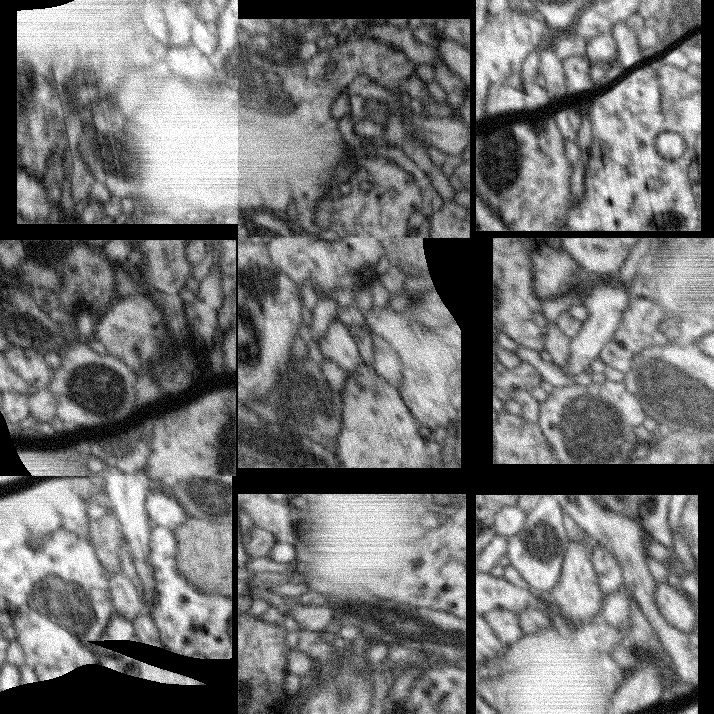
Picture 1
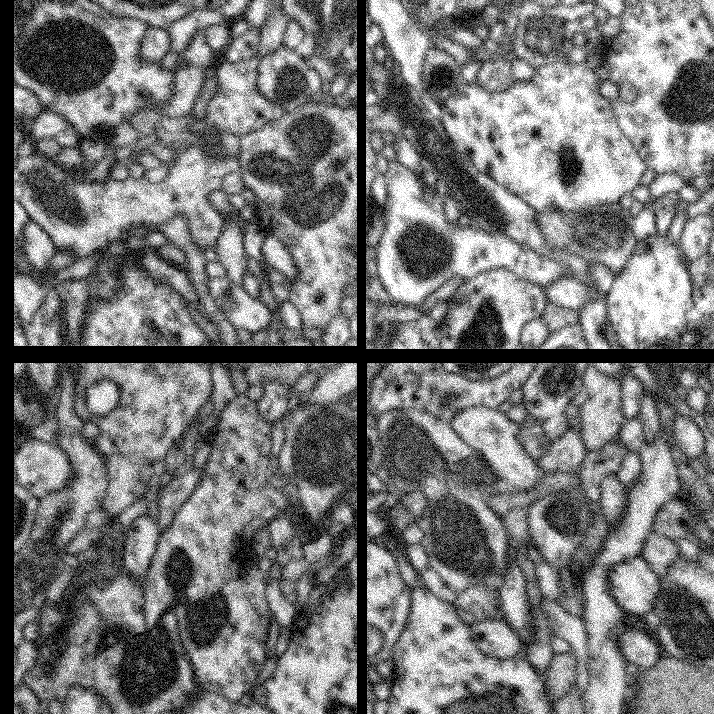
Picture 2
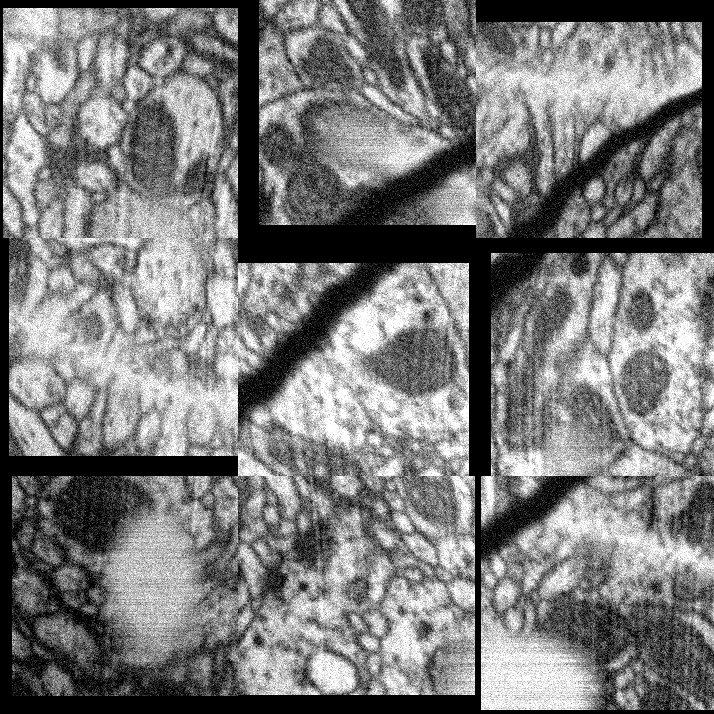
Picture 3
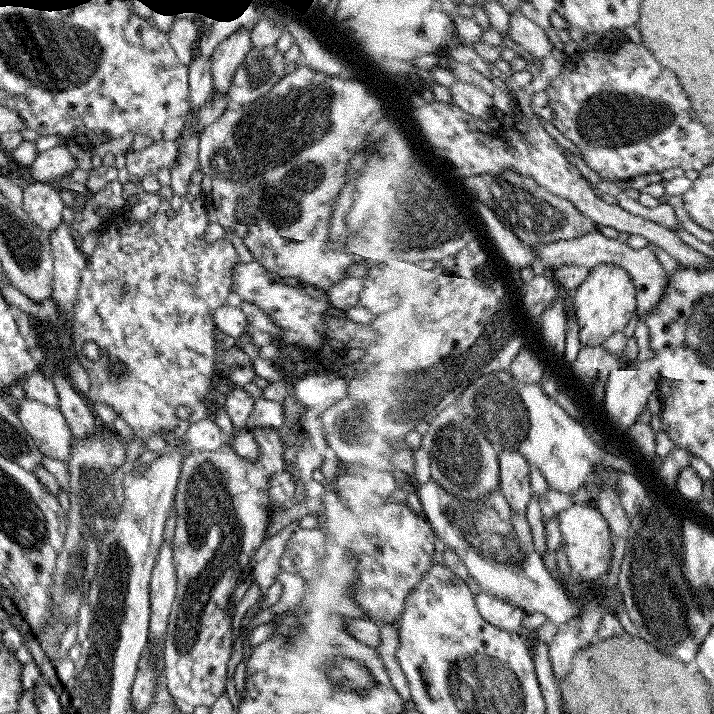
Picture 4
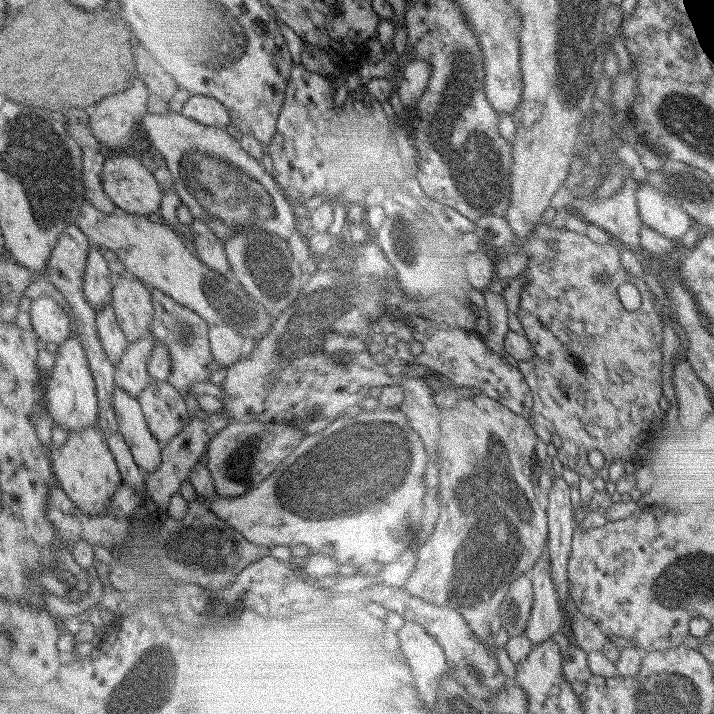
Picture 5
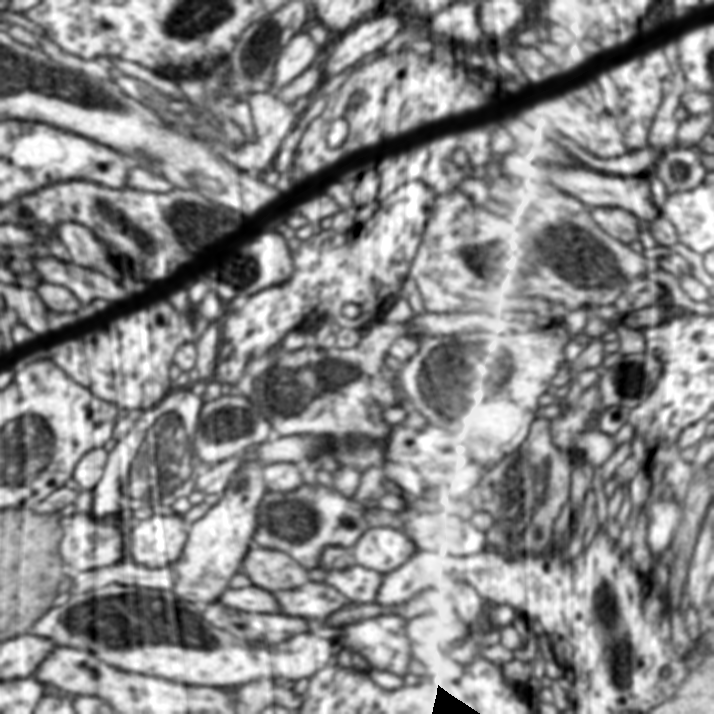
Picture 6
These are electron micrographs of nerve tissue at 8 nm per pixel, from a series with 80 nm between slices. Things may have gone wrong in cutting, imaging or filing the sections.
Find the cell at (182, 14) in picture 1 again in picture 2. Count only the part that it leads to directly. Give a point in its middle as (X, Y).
(272, 33)

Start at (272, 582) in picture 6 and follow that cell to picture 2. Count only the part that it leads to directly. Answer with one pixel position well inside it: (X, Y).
(601, 413)

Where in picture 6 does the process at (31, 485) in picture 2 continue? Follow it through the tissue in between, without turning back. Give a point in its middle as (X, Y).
(298, 55)

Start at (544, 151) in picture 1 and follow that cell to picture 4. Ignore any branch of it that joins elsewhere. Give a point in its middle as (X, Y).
(222, 521)

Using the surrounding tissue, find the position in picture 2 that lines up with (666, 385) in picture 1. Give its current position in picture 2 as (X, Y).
(408, 440)

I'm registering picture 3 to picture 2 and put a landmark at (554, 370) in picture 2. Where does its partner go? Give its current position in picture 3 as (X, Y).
(85, 324)

